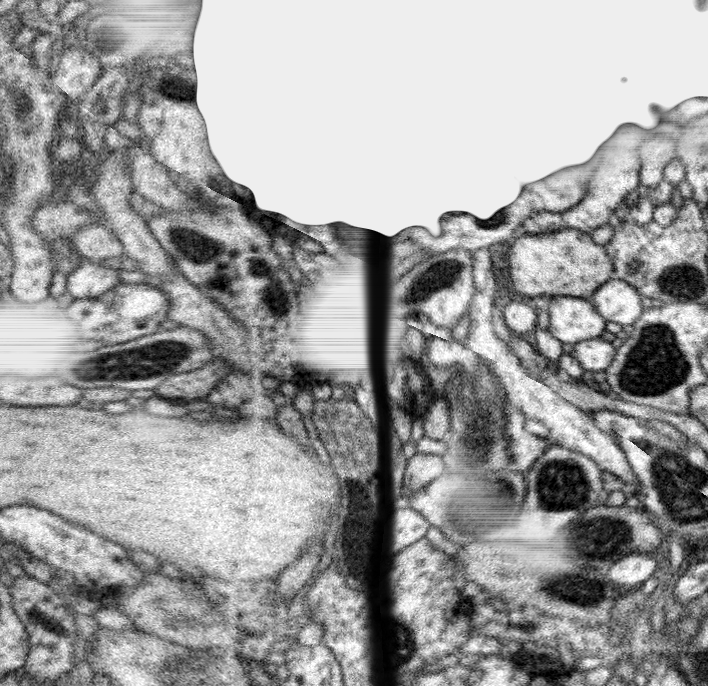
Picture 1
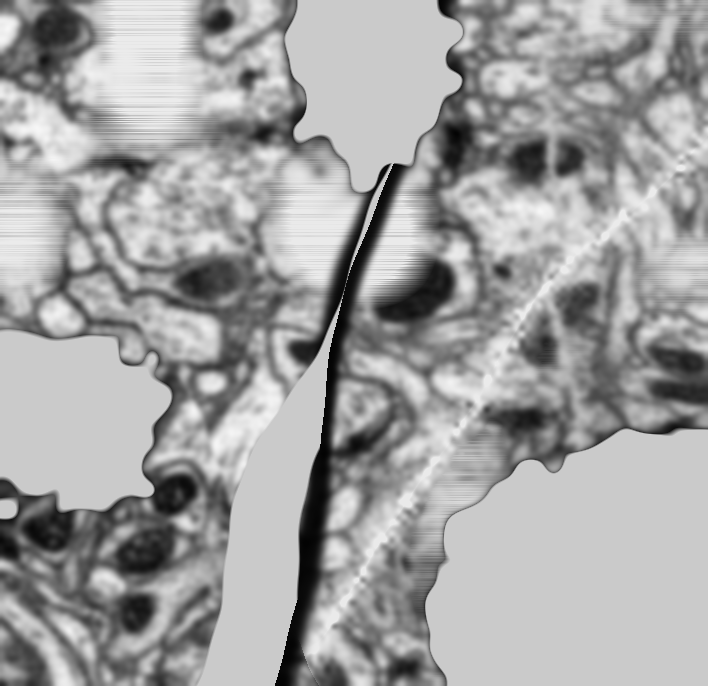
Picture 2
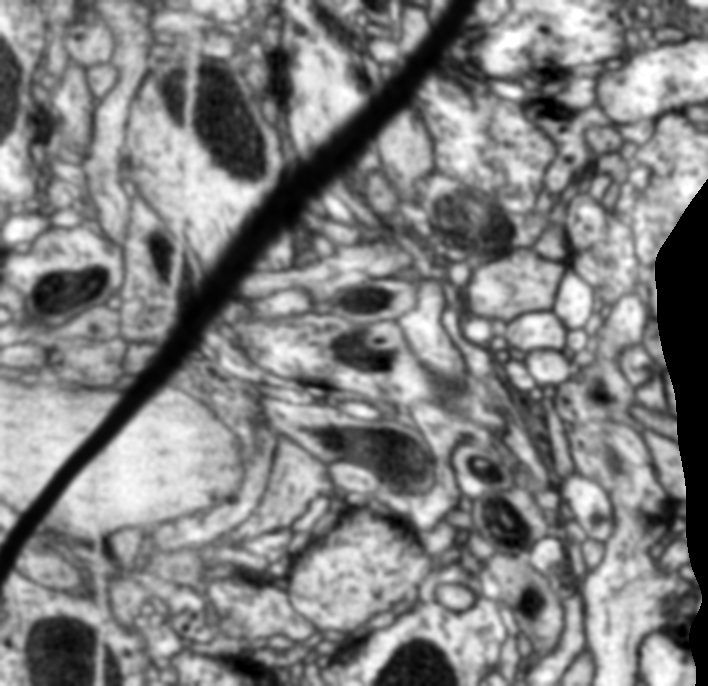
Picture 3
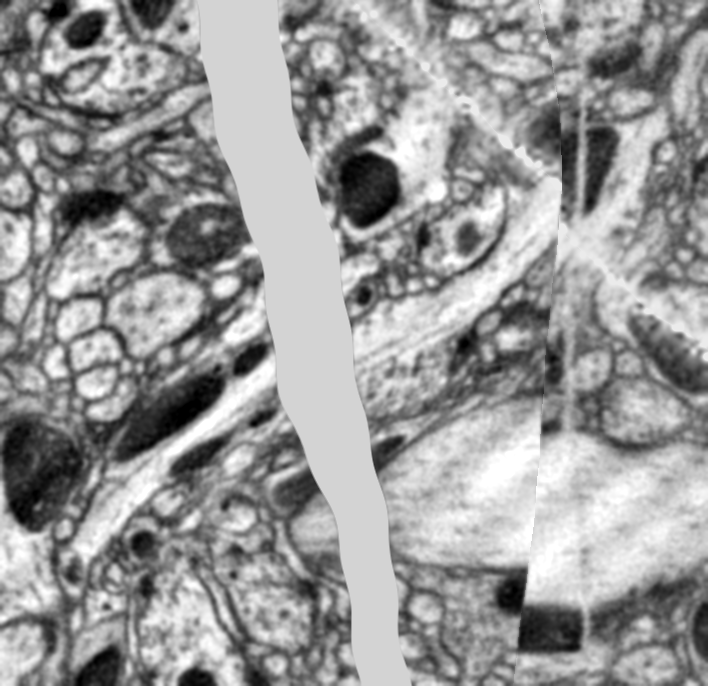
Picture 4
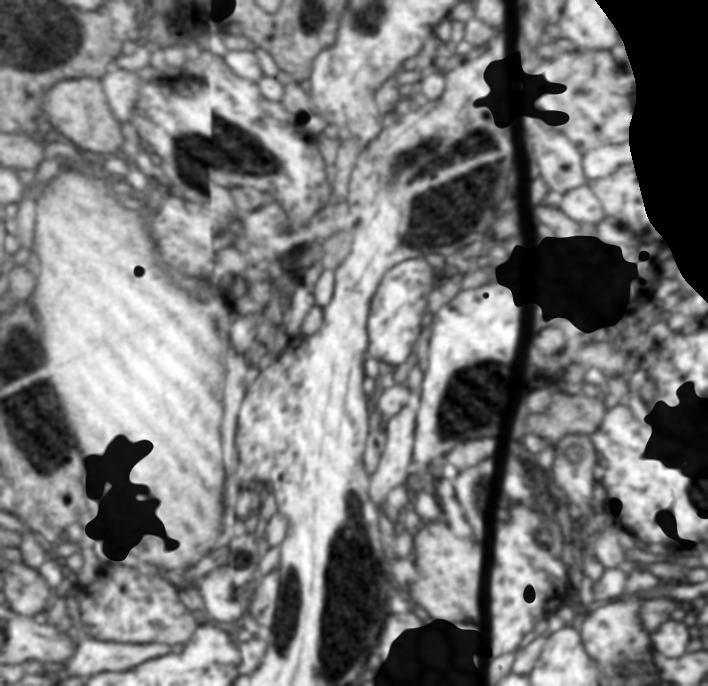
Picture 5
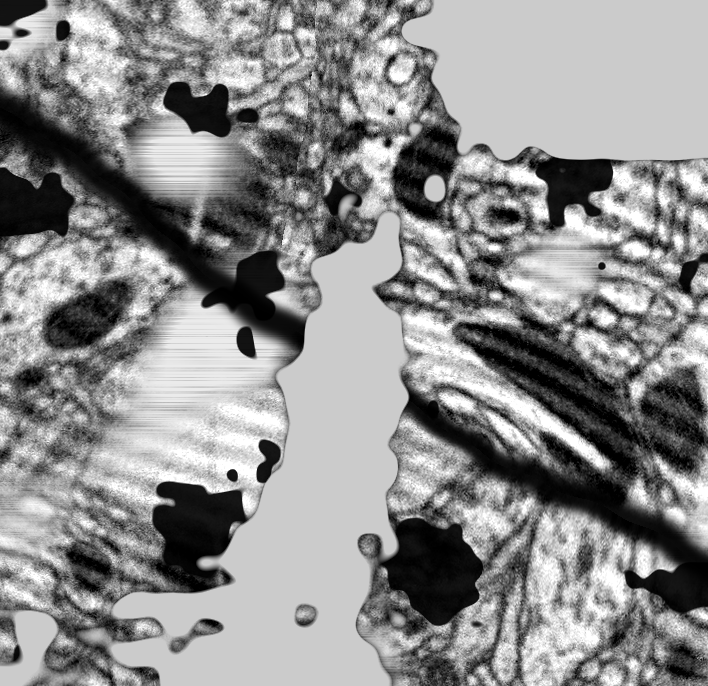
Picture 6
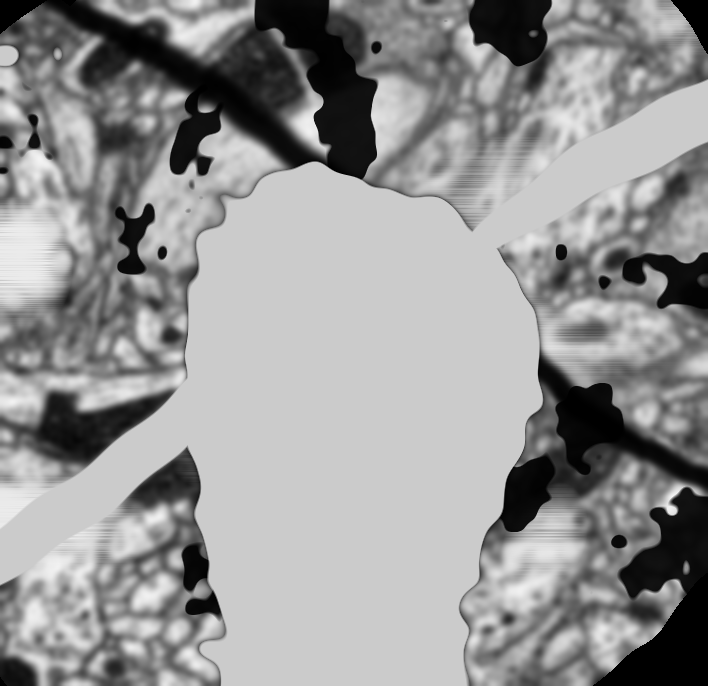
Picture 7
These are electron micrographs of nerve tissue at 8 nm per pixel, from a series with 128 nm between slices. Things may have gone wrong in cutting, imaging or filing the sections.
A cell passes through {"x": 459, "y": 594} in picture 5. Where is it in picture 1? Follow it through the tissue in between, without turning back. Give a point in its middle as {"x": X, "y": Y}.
{"x": 569, "y": 264}

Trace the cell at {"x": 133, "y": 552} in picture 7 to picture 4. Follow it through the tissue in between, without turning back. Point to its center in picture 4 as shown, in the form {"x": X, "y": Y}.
{"x": 124, "y": 394}

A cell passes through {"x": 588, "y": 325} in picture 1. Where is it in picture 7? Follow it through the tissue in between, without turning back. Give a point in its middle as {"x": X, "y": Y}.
{"x": 153, "y": 592}

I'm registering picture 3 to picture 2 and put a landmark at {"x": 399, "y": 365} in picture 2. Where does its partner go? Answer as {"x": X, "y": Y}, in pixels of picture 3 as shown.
{"x": 245, "y": 310}

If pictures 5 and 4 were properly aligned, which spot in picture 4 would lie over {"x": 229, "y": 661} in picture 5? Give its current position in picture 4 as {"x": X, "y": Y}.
{"x": 173, "y": 532}

